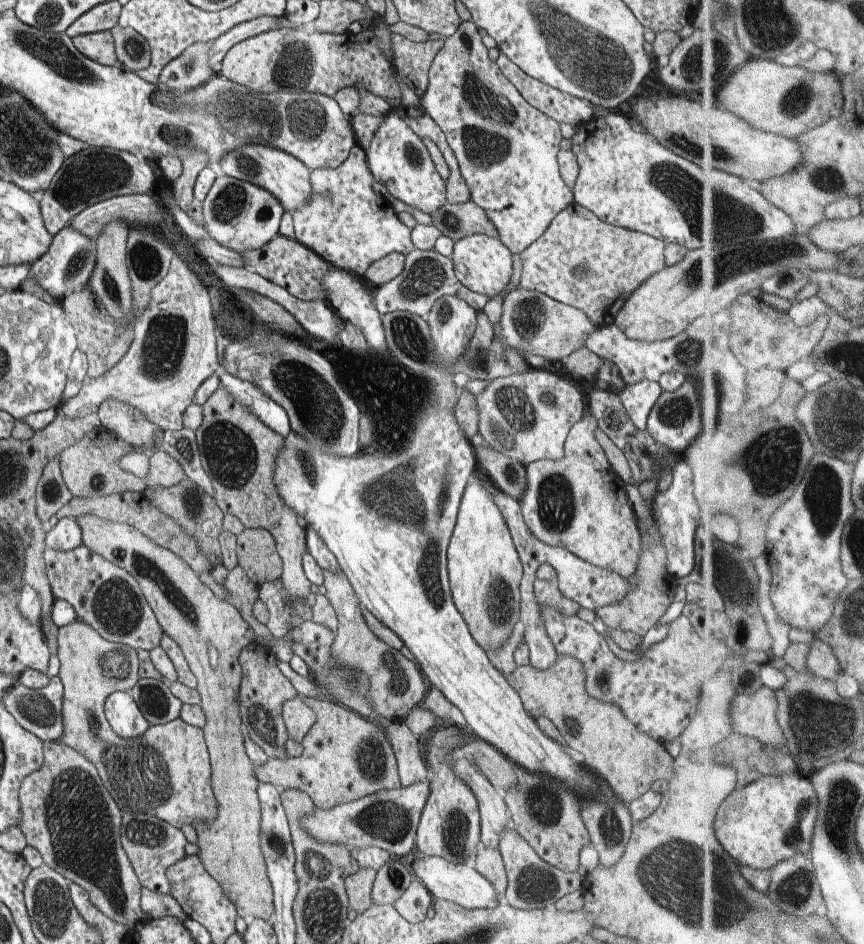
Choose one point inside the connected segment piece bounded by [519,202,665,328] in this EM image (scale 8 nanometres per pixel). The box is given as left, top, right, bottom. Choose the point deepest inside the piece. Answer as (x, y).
(580, 260)

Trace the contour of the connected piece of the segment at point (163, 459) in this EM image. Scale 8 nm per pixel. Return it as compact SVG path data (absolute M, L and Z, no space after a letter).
M156 450L148 455L149 475L144 479L152 488L171 487L187 478L182 465L166 451Z

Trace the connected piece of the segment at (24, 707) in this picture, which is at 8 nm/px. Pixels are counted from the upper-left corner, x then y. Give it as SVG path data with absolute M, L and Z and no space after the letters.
M57 675L49 679L49 683L41 689L31 689L18 680L5 692L5 709L16 719L22 728L35 734L41 741L55 741L61 738L63 722L61 706L63 684Z

